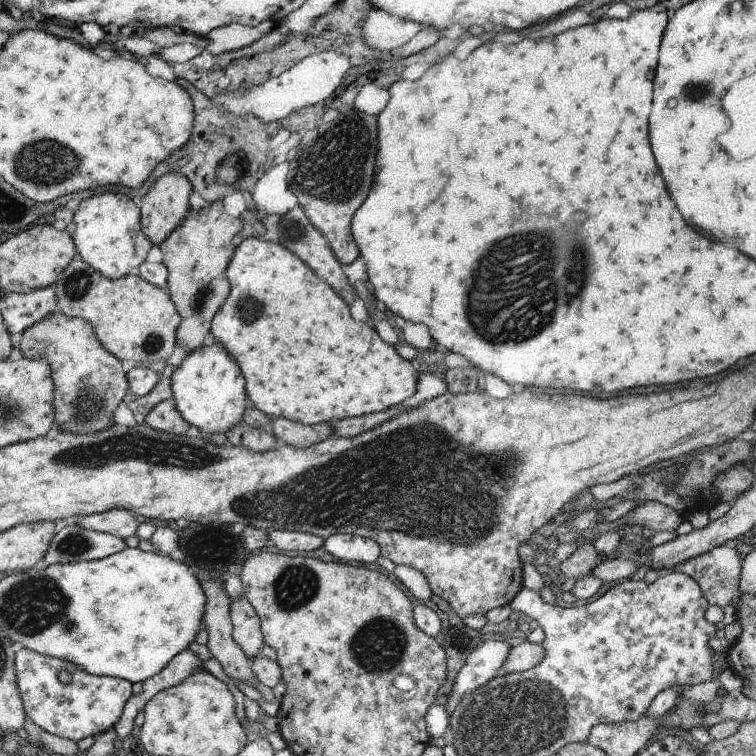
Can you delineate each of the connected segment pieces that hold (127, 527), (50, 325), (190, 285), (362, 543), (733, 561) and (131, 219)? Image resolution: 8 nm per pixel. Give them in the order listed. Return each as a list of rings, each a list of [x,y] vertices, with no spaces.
[[[111,510],[103,514],[91,514],[91,516],[77,518],[75,526],[81,526],[83,530],[91,530],[91,532],[119,536],[121,540],[125,540],[129,536],[135,536],[135,528],[139,524],[135,522],[135,516],[127,510]]]
[[[53,312],[43,320],[35,322],[31,328],[27,328],[21,334],[17,348],[23,352],[23,358],[47,360],[53,380],[55,426],[61,432],[85,436],[111,426],[111,412],[129,388],[125,374],[127,366],[99,344],[87,320]]]
[[[223,200],[209,202],[203,210],[191,210],[177,224],[177,228],[159,244],[163,264],[167,268],[167,294],[175,304],[181,322],[177,326],[177,340],[185,352],[201,348],[203,336],[211,330],[215,312],[229,296],[229,280],[225,278],[227,264],[239,246],[243,220],[239,212],[231,210]]]
[[[335,534],[323,540],[323,546],[327,554],[331,554],[339,562],[361,562],[371,564],[381,556],[381,550],[375,540],[361,538],[353,534]]]
[[[717,546],[713,550],[709,550],[707,554],[701,554],[701,556],[695,556],[691,560],[685,560],[673,568],[667,568],[667,570],[653,570],[657,574],[657,578],[661,574],[685,574],[689,578],[693,578],[697,582],[697,586],[701,588],[705,600],[711,604],[717,604],[717,606],[729,606],[735,602],[735,596],[739,594],[739,580],[741,580],[741,564],[743,564],[743,558],[739,556],[739,552],[735,552],[735,548],[727,548],[727,546]]]
[[[105,192],[83,200],[71,222],[75,226],[73,242],[77,254],[107,280],[119,280],[129,272],[135,272],[153,246],[141,232],[141,210],[131,202],[131,198],[117,192]]]

